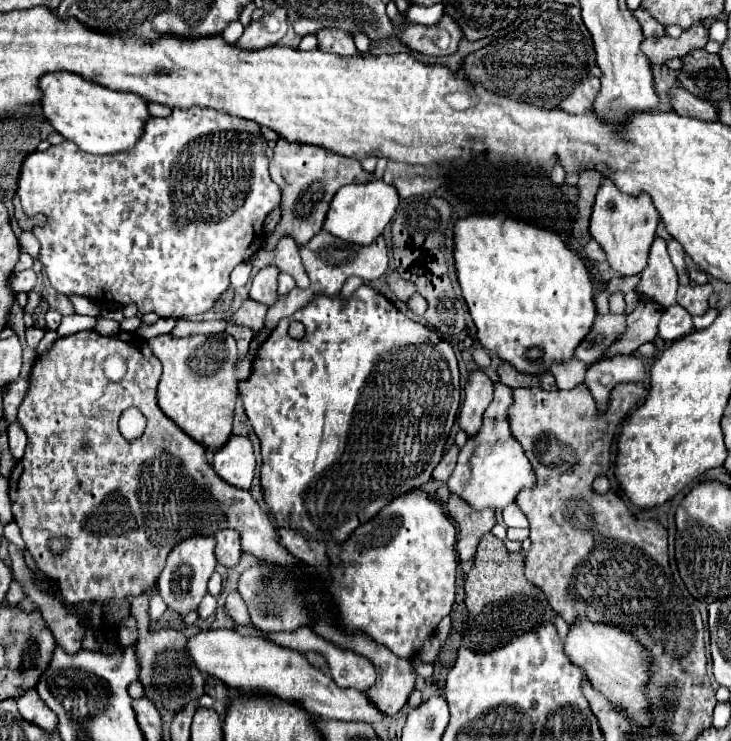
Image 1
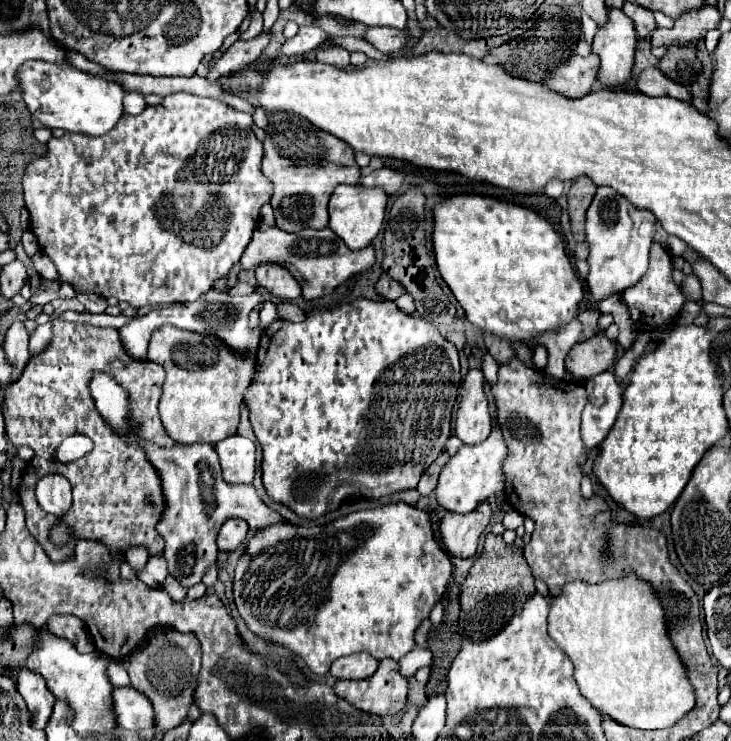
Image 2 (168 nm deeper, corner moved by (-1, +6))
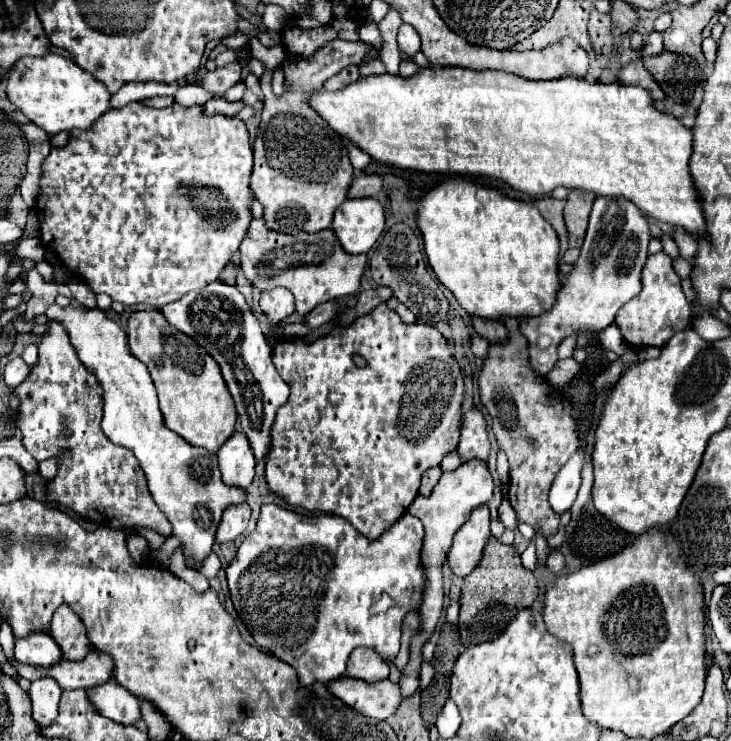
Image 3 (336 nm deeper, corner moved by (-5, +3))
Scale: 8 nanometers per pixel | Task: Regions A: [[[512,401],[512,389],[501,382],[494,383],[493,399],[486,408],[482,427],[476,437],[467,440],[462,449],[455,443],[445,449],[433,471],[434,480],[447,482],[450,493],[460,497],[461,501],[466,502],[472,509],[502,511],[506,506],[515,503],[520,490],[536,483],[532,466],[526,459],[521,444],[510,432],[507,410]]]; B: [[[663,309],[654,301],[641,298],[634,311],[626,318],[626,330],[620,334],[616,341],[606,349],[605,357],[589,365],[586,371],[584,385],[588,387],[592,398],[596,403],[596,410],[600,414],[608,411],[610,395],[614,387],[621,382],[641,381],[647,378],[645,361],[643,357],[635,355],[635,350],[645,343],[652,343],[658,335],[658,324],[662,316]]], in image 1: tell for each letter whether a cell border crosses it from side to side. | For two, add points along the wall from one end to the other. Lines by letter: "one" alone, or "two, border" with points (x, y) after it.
A: two, border (459, 449), (455, 465), (447, 481)
B: two, border (634, 353), (619, 354), (605, 357)

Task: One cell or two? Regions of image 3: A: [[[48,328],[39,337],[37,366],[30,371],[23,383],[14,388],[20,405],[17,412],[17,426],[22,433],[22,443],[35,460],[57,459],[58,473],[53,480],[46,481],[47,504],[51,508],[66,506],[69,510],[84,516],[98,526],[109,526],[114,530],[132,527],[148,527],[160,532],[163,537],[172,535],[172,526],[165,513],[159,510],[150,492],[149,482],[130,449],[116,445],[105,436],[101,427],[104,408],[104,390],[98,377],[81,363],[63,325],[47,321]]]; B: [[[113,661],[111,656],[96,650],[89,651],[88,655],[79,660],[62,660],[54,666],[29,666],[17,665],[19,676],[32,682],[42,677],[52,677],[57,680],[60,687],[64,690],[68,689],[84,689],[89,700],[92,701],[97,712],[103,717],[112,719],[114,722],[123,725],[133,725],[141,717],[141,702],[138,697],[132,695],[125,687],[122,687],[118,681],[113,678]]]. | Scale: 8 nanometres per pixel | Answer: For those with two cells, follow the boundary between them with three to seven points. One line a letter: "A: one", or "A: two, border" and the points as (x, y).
A: one
B: two, border (112, 678), (100, 685), (92, 686), (85, 690)

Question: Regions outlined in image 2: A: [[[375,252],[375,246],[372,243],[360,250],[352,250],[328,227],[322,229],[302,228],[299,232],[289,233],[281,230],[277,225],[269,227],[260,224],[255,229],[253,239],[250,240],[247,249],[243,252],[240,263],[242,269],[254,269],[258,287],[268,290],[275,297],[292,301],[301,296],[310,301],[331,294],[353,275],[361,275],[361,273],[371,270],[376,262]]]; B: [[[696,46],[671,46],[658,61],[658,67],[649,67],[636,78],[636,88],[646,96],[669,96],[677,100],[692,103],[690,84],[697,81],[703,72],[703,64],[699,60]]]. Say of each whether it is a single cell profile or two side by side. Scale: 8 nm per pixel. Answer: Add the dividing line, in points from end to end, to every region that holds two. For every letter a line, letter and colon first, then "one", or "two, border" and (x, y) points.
A: two, border (253, 268), (263, 262), (279, 263), (299, 283), (302, 296)
B: two, border (657, 67), (671, 79), (689, 84)

